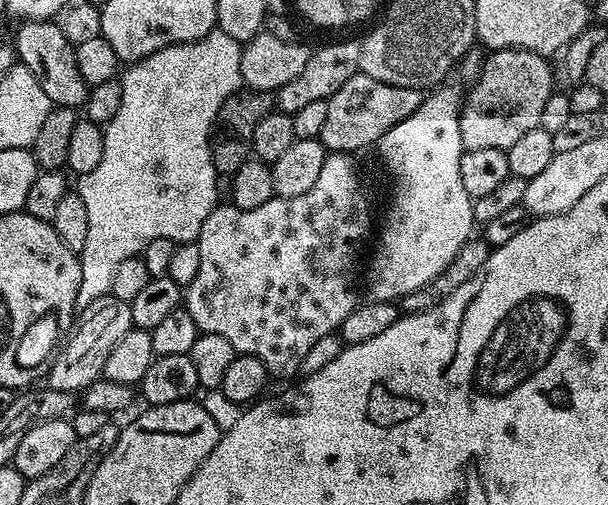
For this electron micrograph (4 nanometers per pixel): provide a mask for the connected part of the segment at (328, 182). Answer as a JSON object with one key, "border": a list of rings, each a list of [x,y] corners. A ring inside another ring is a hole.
{"border":[[[328,153],[325,167],[321,167],[321,175],[317,179],[317,183],[313,183],[312,189],[305,191],[305,195],[274,196],[269,199],[269,203],[261,203],[261,207],[252,209],[239,209],[230,203],[220,204],[209,215],[209,219],[205,219],[199,232],[197,244],[201,251],[201,268],[197,271],[193,283],[189,283],[185,287],[185,308],[189,311],[189,315],[193,315],[193,321],[197,323],[200,333],[221,335],[229,343],[233,343],[236,354],[244,353],[261,359],[261,363],[265,363],[267,372],[272,378],[296,376],[301,367],[301,359],[305,359],[309,347],[313,347],[313,343],[317,343],[317,339],[336,332],[339,324],[345,319],[345,315],[349,315],[356,307],[355,256],[358,255],[363,240],[370,233],[372,236],[373,225],[371,229],[370,219],[359,214],[359,204],[363,201],[363,193],[359,190],[359,169],[355,166],[355,160],[356,158],[349,153]]]}

